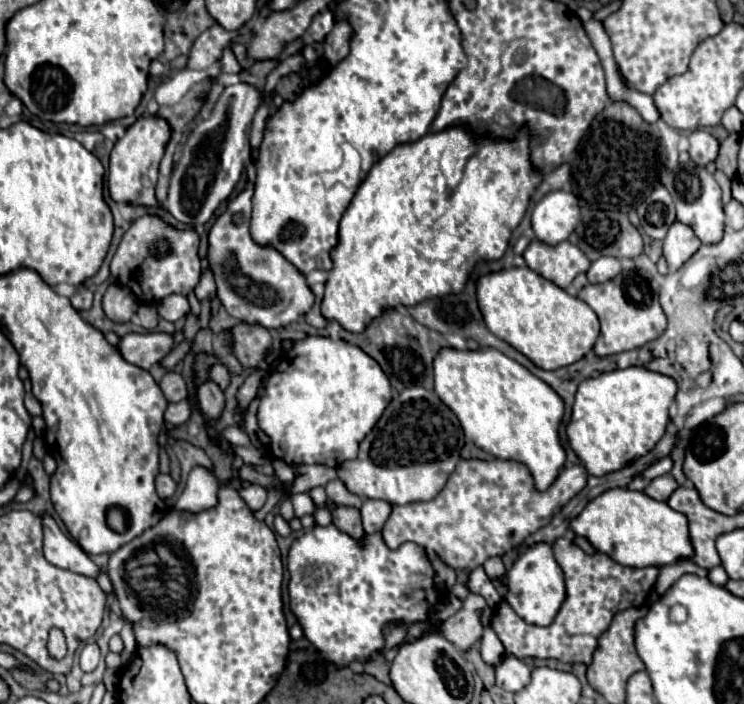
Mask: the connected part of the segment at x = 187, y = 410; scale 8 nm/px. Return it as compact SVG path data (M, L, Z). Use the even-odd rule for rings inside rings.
M185 399L179 403L169 403L169 407L165 411L165 421L173 423L173 425L181 425L181 423L187 423L189 415L191 415L191 405Z

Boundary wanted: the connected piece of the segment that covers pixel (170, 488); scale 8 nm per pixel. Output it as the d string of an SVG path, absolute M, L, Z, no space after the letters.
M159 473L155 477L155 487L157 487L157 495L161 499L167 499L167 497L171 497L175 493L175 481L169 475L163 475L163 473Z

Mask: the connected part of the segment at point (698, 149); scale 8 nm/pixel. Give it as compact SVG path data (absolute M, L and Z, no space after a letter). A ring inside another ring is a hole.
M697 129L689 135L689 155L695 163L705 167L709 161L715 161L717 151L719 151L719 141L711 133Z

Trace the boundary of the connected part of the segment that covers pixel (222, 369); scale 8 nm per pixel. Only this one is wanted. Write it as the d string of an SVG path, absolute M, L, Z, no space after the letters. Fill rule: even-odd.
M213 365L209 377L211 377L221 389L225 389L225 387L229 385L229 373L227 373L227 367L225 367L225 365Z

